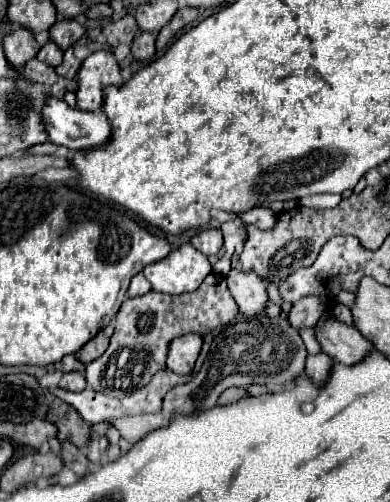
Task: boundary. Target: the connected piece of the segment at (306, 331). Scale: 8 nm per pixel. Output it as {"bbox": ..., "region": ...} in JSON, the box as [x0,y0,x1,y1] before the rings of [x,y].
{"bbox":[299,328,321,354],"region":[[[302,328],[299,330],[299,333],[308,353],[316,354],[321,352],[321,347],[314,335],[314,330],[312,328]]]}

